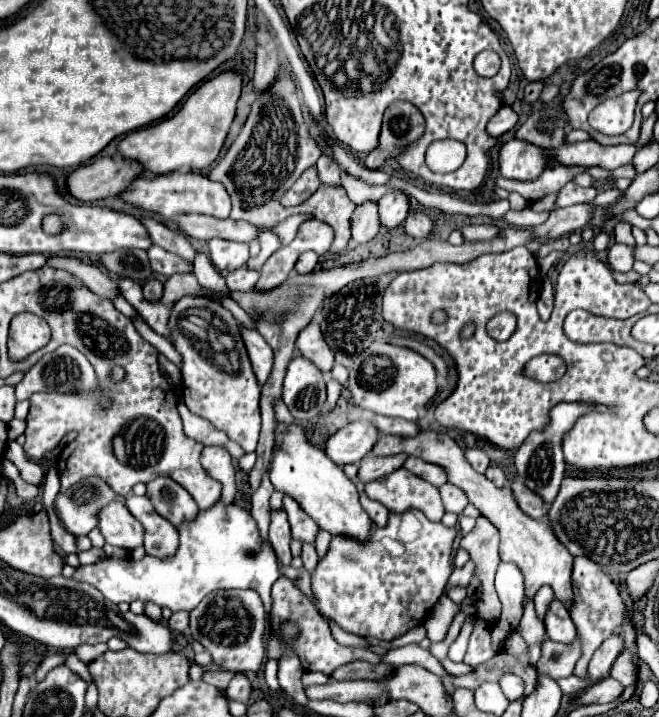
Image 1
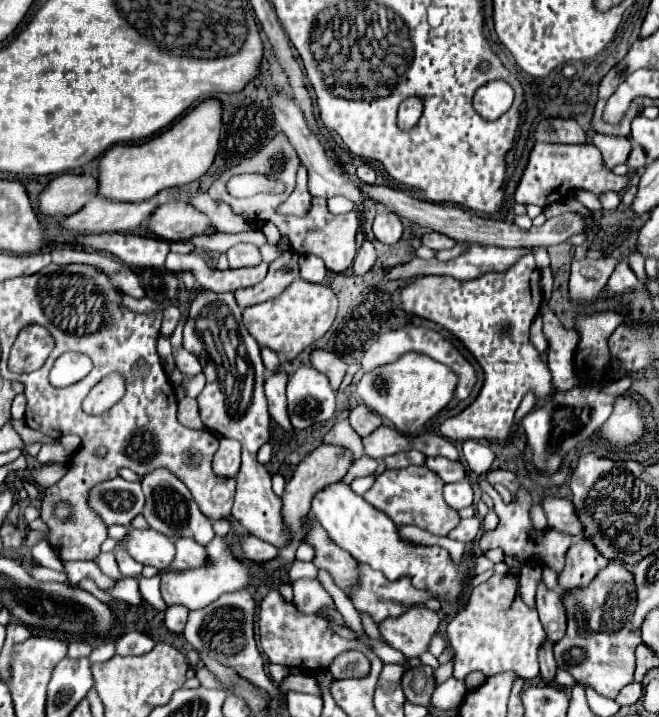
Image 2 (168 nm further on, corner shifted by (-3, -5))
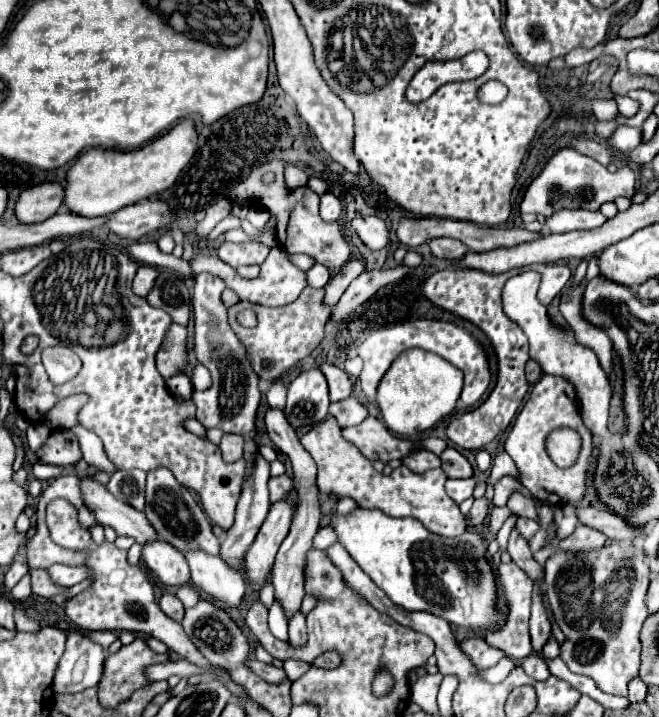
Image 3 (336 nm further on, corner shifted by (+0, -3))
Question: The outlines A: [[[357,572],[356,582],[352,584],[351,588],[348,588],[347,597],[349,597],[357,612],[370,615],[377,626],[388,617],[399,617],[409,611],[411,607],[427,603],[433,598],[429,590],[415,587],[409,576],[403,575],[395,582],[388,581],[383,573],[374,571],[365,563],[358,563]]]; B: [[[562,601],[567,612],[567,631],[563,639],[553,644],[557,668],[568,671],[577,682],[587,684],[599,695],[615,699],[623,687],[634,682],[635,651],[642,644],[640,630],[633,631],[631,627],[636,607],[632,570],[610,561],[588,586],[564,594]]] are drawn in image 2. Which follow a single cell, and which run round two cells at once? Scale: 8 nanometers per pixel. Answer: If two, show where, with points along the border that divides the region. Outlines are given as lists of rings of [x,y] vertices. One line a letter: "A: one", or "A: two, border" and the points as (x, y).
A: one
B: one

